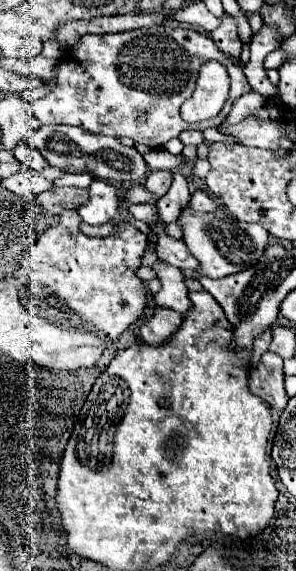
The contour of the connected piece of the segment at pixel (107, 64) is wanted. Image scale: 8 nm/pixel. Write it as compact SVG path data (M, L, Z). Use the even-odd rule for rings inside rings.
M162 26L102 36L84 34L58 62L58 90L32 102L30 110L40 124L82 126L92 134L130 138L132 142L156 148L170 138L178 138L180 132L192 130L192 126L180 118L180 106L192 96L200 66L206 60L220 60L230 76L230 98L224 104L220 118L204 122L204 128L220 126L230 114L232 104L240 96L252 92L242 68L234 64L234 60L228 60L214 40L194 30ZM134 112L146 112L146 118L140 118Z

